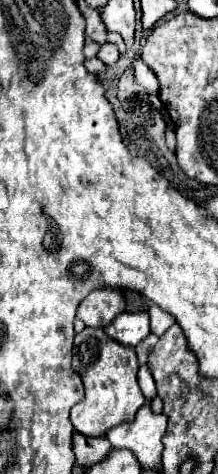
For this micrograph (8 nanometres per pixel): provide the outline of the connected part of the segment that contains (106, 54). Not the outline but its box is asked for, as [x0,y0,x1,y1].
[98,43,120,65]

